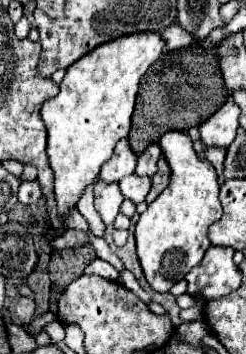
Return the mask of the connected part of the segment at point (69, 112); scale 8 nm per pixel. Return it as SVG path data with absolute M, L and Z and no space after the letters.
M126 35L126 39L116 39L114 43L106 43L90 51L72 63L66 69L66 75L60 83L60 93L42 105L42 119L48 129L48 161L54 171L54 199L58 207L58 215L70 215L76 207L78 199L82 197L84 189L98 177L102 163L106 163L118 143L118 139L126 137L130 131L130 115L134 111L134 101L138 93L138 85L142 75L148 67L160 57L162 53L162 37L160 35Z

